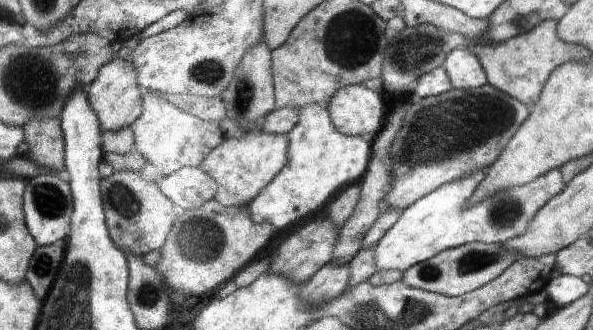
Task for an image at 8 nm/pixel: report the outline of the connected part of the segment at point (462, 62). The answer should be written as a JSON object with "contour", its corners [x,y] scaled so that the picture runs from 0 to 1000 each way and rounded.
{"contour":[[[766,145],[744,200],[764,267],[791,273],[823,252],[816,200],[793,148]]]}

